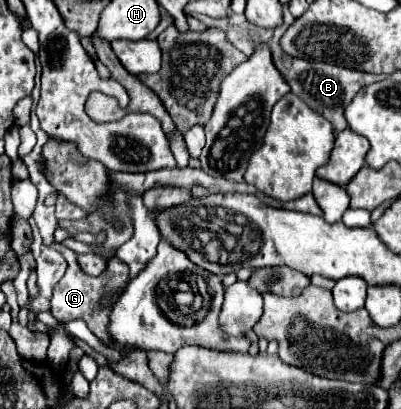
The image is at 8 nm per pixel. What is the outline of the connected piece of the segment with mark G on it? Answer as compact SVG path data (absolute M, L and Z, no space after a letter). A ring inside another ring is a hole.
M54 241L51 246L57 246L58 250L63 254L66 261L68 261L68 269L66 269L66 275L58 281L58 285L54 287L54 297L52 297L52 309L50 313L58 319L58 321L72 321L72 319L82 319L86 321L88 329L104 343L108 343L108 323L110 323L110 311L112 307L102 307L100 301L108 295L120 295L124 291L124 287L128 285L128 277L130 277L130 271L128 271L128 265L116 257L112 257L106 265L106 269L102 271L102 275L98 277L92 277L92 275L86 275L84 271L80 271L80 265L78 265L77 254Z

